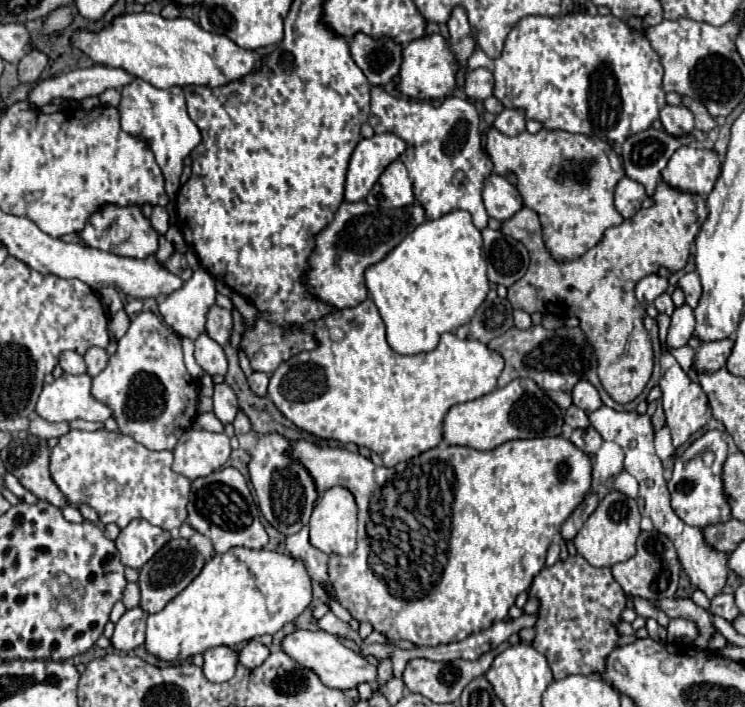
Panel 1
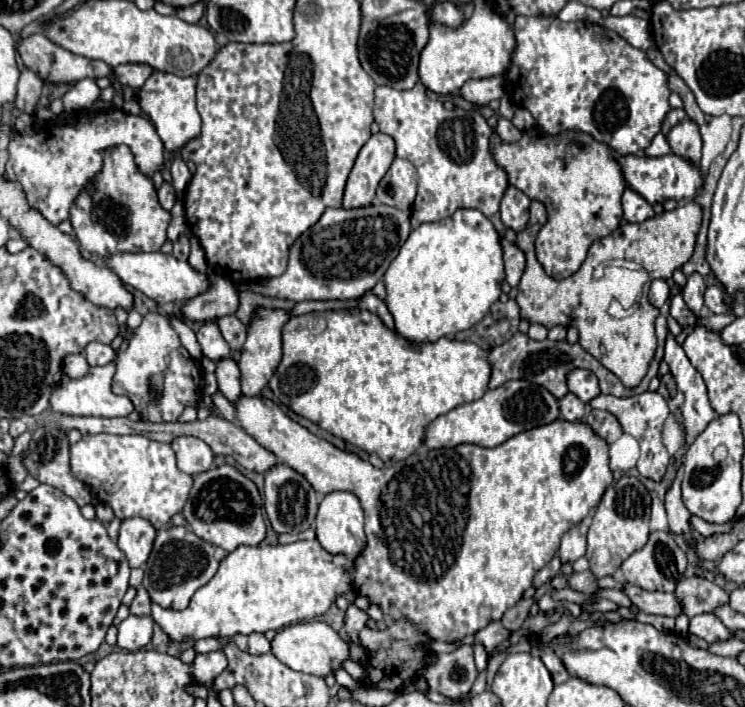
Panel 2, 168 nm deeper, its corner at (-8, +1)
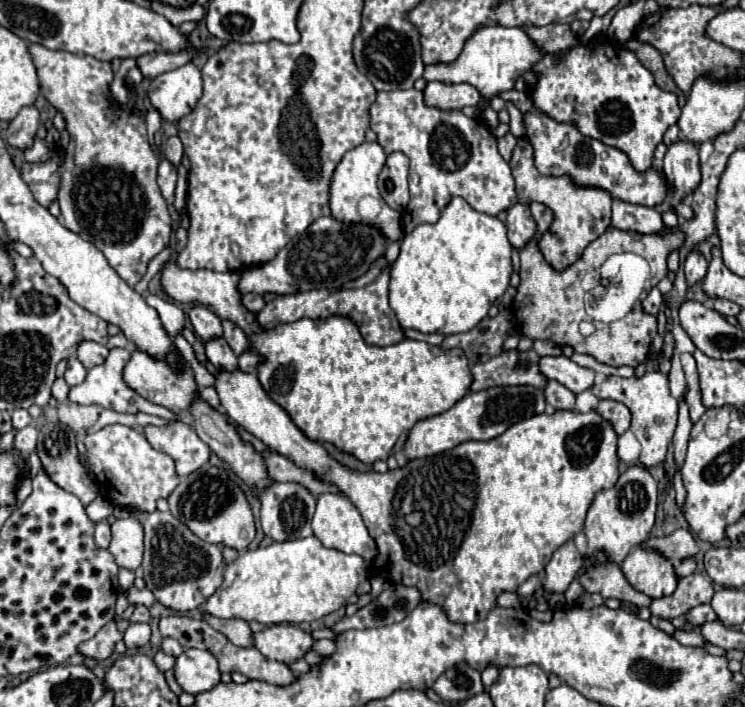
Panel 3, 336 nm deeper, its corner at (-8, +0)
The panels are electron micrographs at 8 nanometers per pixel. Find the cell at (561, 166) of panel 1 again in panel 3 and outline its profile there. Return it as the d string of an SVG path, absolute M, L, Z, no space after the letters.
M525 137L517 139L517 147L513 151L509 167L511 167L513 177L515 177L515 189L517 189L519 201L525 205L539 201L555 213L553 225L539 241L539 249L551 267L565 269L567 265L575 263L581 257L583 249L591 241L595 241L611 225L611 201L613 201L613 197L603 189L577 187L569 177L545 177L545 175L541 175L533 165L533 149Z

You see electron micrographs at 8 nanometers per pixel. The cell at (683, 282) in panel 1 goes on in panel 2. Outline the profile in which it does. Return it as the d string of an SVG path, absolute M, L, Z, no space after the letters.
M715 284L707 286L705 306L707 306L713 314L727 314L727 312L729 312L729 306L723 302L723 292L721 292L721 288L715 286Z

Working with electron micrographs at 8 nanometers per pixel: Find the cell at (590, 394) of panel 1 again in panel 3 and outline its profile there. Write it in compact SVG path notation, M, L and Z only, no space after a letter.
M563 355L541 357L539 359L539 371L547 379L557 379L561 385L571 389L573 393L581 393L581 391L589 389L593 385L593 377L595 377L595 373L591 369L585 369Z

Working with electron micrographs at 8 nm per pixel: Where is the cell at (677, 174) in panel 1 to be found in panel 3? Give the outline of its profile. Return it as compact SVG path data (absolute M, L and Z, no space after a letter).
M531 107L523 115L525 123L525 137L529 139L533 147L533 159L535 167L541 175L567 175L575 185L581 187L597 187L611 193L611 197L627 201L627 203L639 203L645 207L659 205L667 195L667 181L663 181L663 175L655 169L649 169L647 173L639 173L629 163L629 157L609 147L597 139L585 137L573 123L561 123L545 115L541 109Z

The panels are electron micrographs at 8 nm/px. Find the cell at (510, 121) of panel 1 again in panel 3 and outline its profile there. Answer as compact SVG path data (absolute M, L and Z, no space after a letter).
M507 133L505 137L501 137L501 139L497 141L499 153L501 153L501 157L503 157L505 161L511 159L511 153L513 153L513 149L515 149L515 143L517 143L517 139L515 139L511 133Z

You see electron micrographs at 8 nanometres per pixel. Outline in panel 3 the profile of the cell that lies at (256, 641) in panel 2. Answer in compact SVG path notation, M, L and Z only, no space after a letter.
M201 613L201 619L215 631L221 631L231 643L239 647L251 647L251 629L243 619L219 619L207 613Z

